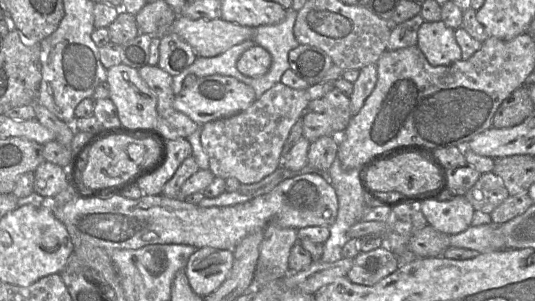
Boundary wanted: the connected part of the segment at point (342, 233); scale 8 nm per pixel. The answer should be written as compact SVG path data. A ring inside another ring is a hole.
M336 158L333 165L329 168L329 172L325 173L330 183L335 189L338 198L338 213L334 223L329 226L329 238L323 243L323 253L320 258L322 262L335 262L342 258L342 248L351 239L349 238L349 230L355 223L364 221L380 221L387 222L393 207L389 205L382 205L379 207L366 207L364 203L364 196L369 196L371 193L366 189L363 182L363 170L365 162L358 168L345 169L341 162Z

